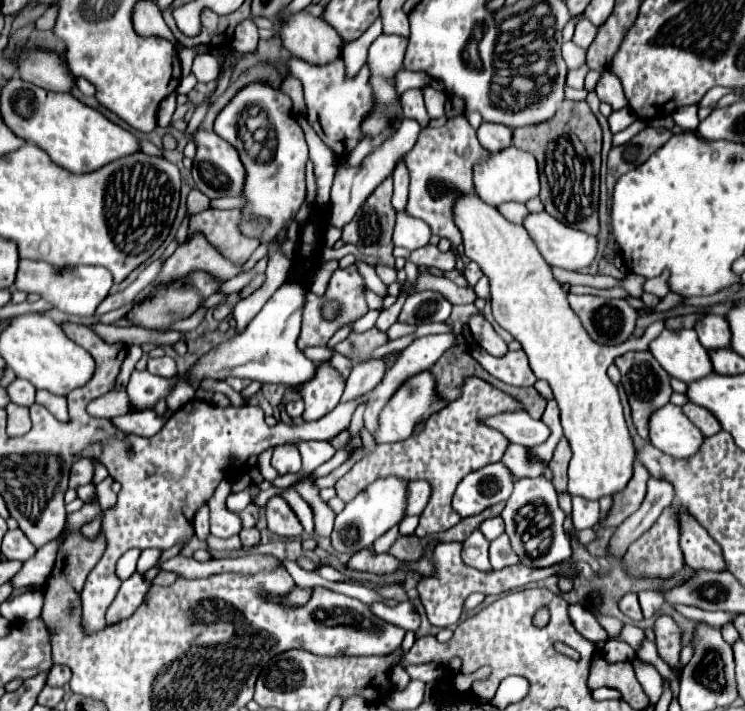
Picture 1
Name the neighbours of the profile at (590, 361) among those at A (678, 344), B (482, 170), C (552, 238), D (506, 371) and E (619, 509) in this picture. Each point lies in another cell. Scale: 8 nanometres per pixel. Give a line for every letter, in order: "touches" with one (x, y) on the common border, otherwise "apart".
A: touches (655, 338)
B: touches (485, 202)
C: touches (535, 245)
D: touches (529, 363)
E: touches (629, 481)

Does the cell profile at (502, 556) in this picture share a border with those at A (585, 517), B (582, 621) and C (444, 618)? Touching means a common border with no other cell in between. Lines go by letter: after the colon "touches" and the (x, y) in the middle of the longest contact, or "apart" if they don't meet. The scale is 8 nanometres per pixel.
A: apart
B: apart
C: touches (506, 566)

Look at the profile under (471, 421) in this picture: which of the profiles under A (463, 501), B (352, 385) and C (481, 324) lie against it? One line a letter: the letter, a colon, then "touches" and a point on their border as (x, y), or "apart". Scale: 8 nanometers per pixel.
A: touches (461, 480)
B: apart
C: apart

